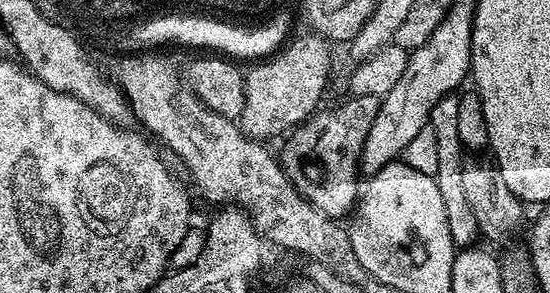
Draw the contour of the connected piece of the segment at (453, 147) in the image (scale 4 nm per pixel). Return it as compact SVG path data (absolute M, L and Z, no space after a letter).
M456 95L443 96L439 98L439 102L435 102L427 127L435 134L439 161L435 179L439 186L439 195L443 198L443 206L447 209L447 226L451 226L451 238L458 249L474 247L478 243L481 231L463 191L463 170L467 163L467 153L459 142L459 102Z

